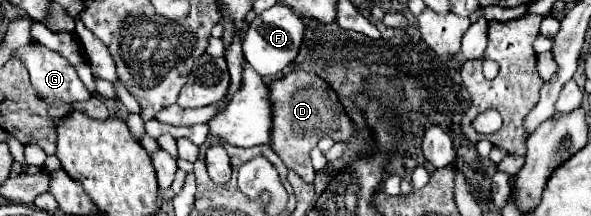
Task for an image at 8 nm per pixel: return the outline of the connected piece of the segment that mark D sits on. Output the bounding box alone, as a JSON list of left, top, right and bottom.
[270,71,354,183]

